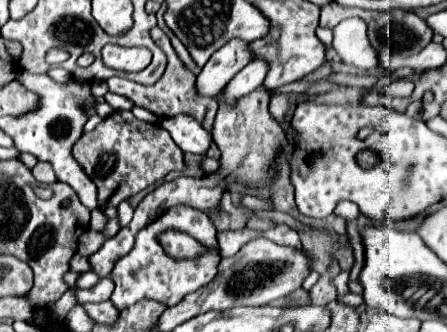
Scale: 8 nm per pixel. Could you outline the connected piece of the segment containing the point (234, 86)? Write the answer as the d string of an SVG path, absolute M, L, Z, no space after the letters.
M252 60L246 68L242 68L224 88L224 100L228 100L230 104L236 102L240 96L252 92L254 88L258 88L264 80L268 72L268 62L266 60Z

